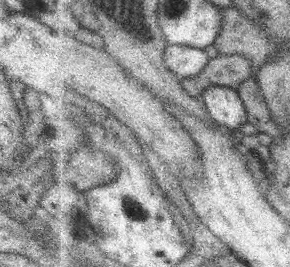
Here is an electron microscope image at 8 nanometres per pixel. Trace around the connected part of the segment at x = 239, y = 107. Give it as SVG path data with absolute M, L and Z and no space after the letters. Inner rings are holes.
M211 85L202 96L203 102L209 108L218 124L238 132L243 124L250 119L248 106L240 91L229 86Z

